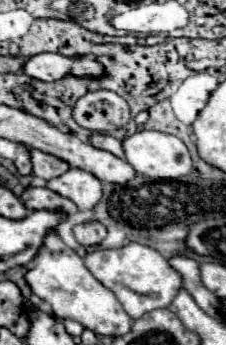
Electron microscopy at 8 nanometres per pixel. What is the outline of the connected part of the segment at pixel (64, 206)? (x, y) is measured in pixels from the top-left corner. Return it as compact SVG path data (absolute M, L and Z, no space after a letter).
M28 187L22 195L22 201L28 211L40 209L62 209L68 215L74 215L78 209L70 203L70 199L46 189L46 187Z

